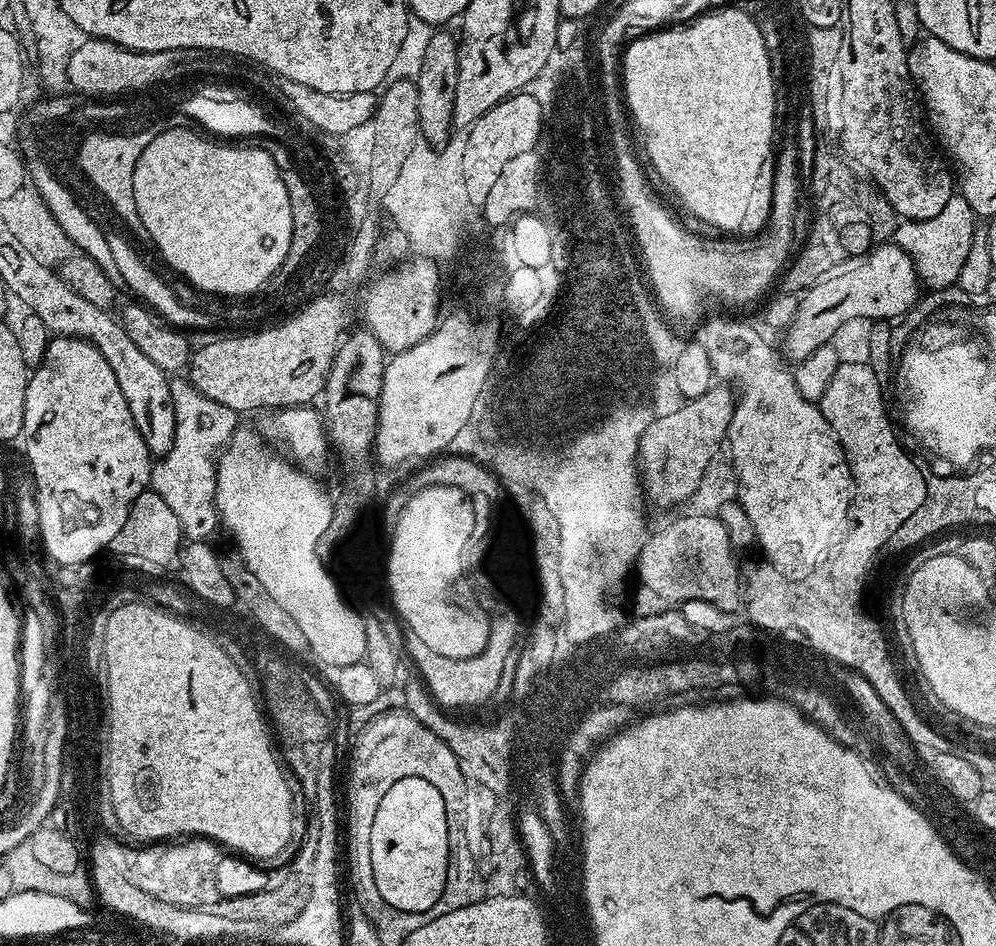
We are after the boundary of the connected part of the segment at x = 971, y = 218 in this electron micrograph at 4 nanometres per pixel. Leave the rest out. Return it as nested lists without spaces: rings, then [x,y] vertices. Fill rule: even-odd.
[[[953,194],[950,202],[934,218],[925,220],[901,219],[896,226],[894,243],[906,250],[916,267],[916,274],[920,277],[921,285],[932,288],[948,288],[957,283],[962,273],[963,263],[970,252],[978,227],[978,217],[970,202],[959,194]]]

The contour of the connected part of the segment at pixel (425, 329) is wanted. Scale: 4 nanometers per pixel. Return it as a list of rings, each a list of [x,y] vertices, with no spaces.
[[[416,254],[381,271],[384,272],[381,276],[373,275],[363,285],[364,293],[360,296],[362,324],[381,343],[385,353],[405,352],[436,329],[441,315],[440,268],[437,261]]]

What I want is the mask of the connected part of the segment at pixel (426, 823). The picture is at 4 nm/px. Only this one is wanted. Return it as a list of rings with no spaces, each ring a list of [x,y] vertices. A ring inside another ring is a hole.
[[[406,780],[404,784],[388,792],[388,800],[380,804],[380,816],[376,816],[376,832],[372,832],[370,854],[376,860],[373,870],[376,896],[384,899],[389,909],[397,912],[428,912],[438,902],[446,882],[448,865],[448,831],[446,830],[446,806],[438,790],[428,788],[424,780]]]

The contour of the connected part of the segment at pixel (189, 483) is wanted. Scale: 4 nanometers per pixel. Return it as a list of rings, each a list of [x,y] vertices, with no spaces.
[[[173,377],[169,384],[176,415],[174,442],[169,452],[153,463],[150,488],[174,510],[181,533],[189,541],[207,541],[221,523],[216,510],[216,465],[222,449],[238,431],[238,414],[207,398],[185,377]]]

